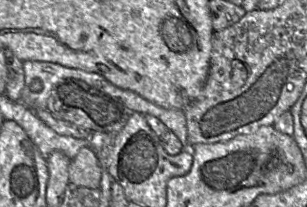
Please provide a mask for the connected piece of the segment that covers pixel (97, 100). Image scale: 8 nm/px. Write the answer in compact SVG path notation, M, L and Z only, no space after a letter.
M76 78L64 79L53 88L47 100L46 111L56 120L102 134L117 134L132 116L131 110L119 99Z

